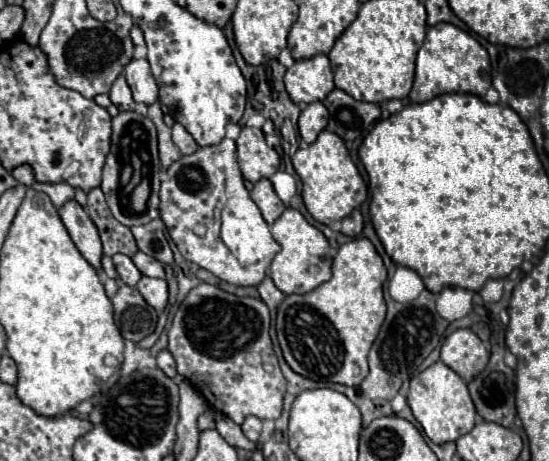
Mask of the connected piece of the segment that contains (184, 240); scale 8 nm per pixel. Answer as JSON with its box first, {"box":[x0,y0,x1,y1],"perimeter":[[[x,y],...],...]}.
{"box":[159,138,281,286],"perimeter":[[[223,138],[215,146],[197,148],[193,154],[181,156],[177,162],[173,162],[165,172],[165,180],[161,182],[159,198],[161,198],[159,216],[165,222],[171,240],[175,242],[175,246],[179,248],[185,260],[213,272],[217,278],[235,286],[259,286],[261,284],[261,280],[265,278],[269,270],[273,256],[281,250],[281,246],[271,236],[267,222],[263,220],[259,208],[255,206],[255,202],[251,200],[245,188],[245,180],[237,166],[233,140]]]}

